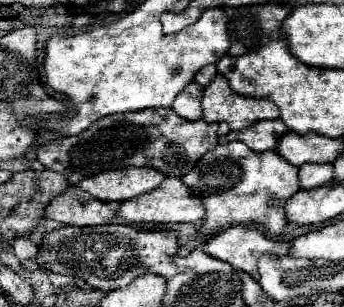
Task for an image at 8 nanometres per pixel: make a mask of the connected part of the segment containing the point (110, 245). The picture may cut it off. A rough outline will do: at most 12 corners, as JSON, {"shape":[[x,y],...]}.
{"shape":[[132,225],[44,235],[46,273],[110,291],[174,275],[174,231]]}

